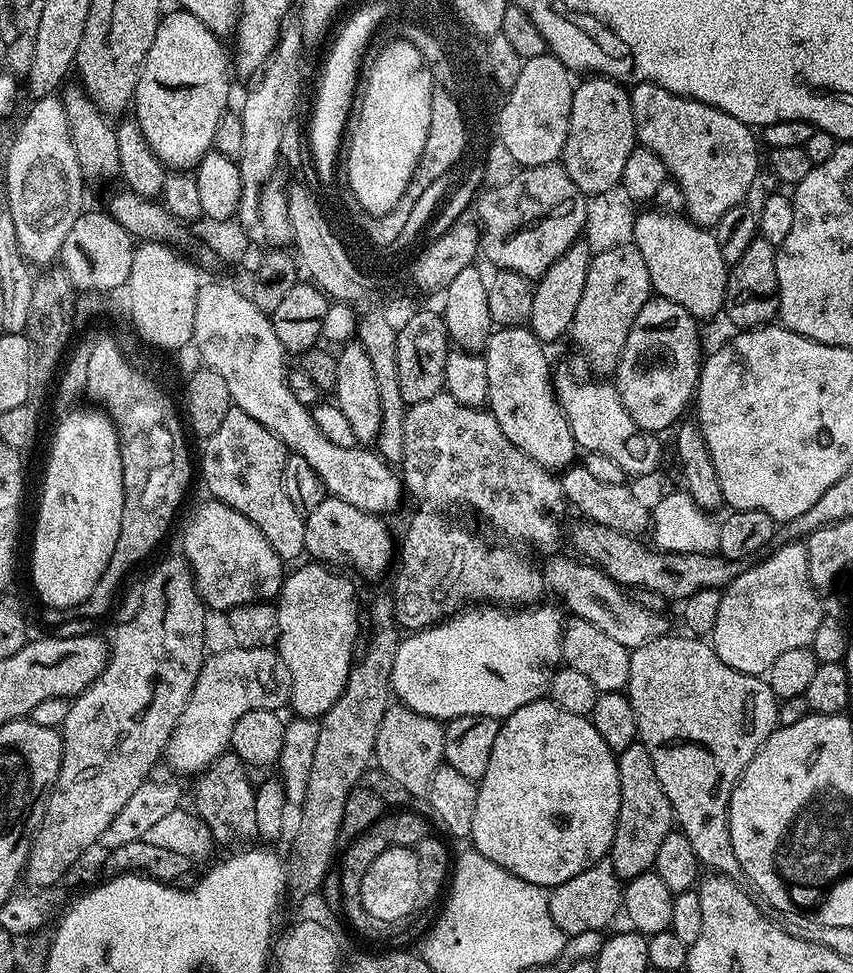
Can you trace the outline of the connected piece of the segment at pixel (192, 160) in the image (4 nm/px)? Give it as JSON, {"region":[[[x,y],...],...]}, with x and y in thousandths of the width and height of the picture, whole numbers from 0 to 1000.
{"region":[[[205,10],[206,12],[193,11],[188,18],[188,26],[181,35],[181,44],[176,46],[176,55],[171,55],[171,64],[166,68],[166,76],[162,80],[162,88],[159,89],[159,98],[157,100],[157,119],[164,124],[166,136],[171,138],[171,144],[176,146],[176,154],[181,154],[181,158],[189,166],[202,175],[225,175],[233,169],[234,163],[251,152],[251,134],[256,134],[256,121],[260,121],[260,117],[268,114],[267,98],[272,95],[272,82],[267,79],[267,70],[270,74],[270,58],[263,54],[259,38],[252,37],[242,26],[232,23],[232,18],[227,18],[227,14],[215,10]]]}

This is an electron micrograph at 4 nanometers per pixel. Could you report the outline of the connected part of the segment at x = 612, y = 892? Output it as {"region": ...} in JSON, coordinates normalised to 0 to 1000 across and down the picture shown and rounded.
{"region":[[[716,883],[703,884],[682,894],[682,898],[664,902],[664,906],[642,917],[642,930],[645,943],[649,943],[649,952],[654,952],[662,963],[682,960],[686,956],[702,958],[712,955],[712,950],[721,943],[722,937],[725,941],[729,933],[729,905],[720,894]]]}

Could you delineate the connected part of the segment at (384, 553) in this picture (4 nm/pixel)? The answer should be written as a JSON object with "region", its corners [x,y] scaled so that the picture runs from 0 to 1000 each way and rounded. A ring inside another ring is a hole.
{"region":[[[381,509],[380,514],[373,516],[373,520],[360,523],[356,532],[358,568],[370,578],[383,578],[389,582],[409,580],[429,595],[441,596],[462,580],[460,547],[450,534],[454,533],[449,529],[422,524],[420,520],[413,520],[410,516],[401,515],[395,510]]]}

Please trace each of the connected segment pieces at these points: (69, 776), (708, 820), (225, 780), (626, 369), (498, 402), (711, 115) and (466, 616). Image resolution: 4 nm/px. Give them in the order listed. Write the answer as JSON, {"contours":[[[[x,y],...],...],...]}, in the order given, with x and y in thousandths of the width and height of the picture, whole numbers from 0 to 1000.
{"contours":[[[[206,569],[198,576],[192,576],[178,588],[178,593],[169,600],[169,618],[164,621],[164,626],[132,652],[131,658],[129,654],[129,669],[127,671],[127,683],[120,689],[120,693],[111,701],[104,705],[102,709],[95,711],[93,715],[88,716],[81,723],[80,733],[73,745],[73,755],[75,757],[75,766],[73,767],[73,787],[68,791],[68,800],[63,804],[61,813],[56,815],[52,823],[52,836],[47,842],[47,848],[32,868],[30,875],[33,877],[33,885],[28,891],[27,903],[34,904],[39,914],[59,913],[67,910],[70,903],[79,898],[80,895],[88,893],[93,886],[94,879],[103,869],[114,866],[121,854],[129,849],[138,837],[143,828],[151,823],[152,818],[162,808],[175,801],[179,795],[178,788],[183,784],[189,784],[190,778],[193,776],[197,758],[202,753],[204,746],[220,716],[225,714],[225,706],[234,692],[234,686],[239,682],[239,675],[242,667],[239,667],[239,629],[242,630],[242,622],[234,616],[234,608],[230,605],[230,591],[225,589],[225,583],[220,581],[220,577],[216,575],[215,570]]],[[[784,652],[782,654],[774,654],[770,658],[763,658],[753,664],[740,667],[739,697],[736,698],[734,714],[739,726],[743,726],[746,755],[749,764],[757,767],[757,771],[762,775],[762,783],[767,783],[767,795],[771,795],[771,804],[776,804],[776,812],[781,816],[781,820],[785,820],[788,838],[795,844],[796,854],[802,856],[802,859],[809,865],[809,869],[814,869],[814,878],[831,897],[842,900],[853,900],[860,905],[866,905],[872,900],[872,895],[865,886],[865,882],[860,882],[860,869],[856,865],[853,822],[858,819],[858,812],[855,803],[862,804],[866,802],[870,790],[884,779],[884,775],[890,771],[896,760],[904,752],[910,751],[912,747],[910,743],[912,717],[903,709],[899,698],[880,695],[879,693],[870,693],[865,689],[860,689],[860,684],[851,684],[851,680],[846,680],[846,676],[842,676],[842,672],[835,667],[834,661],[829,657],[817,656],[810,652],[801,653],[791,654],[791,652]]],[[[268,771],[229,799],[230,827],[227,827],[227,834],[246,851],[254,868],[277,867],[272,869],[281,869],[291,865],[285,865],[285,863],[297,862],[301,858],[298,839],[300,810],[297,804],[294,806],[291,803],[290,792],[292,793],[292,790],[286,782],[275,773]]],[[[766,303],[748,319],[722,374],[720,394],[739,430],[749,440],[766,446],[774,446],[777,440],[787,441],[798,431],[802,418],[812,414],[823,373],[819,336],[816,326],[795,314],[795,310],[771,303]]],[[[586,335],[578,340],[565,359],[570,386],[574,388],[570,419],[589,438],[589,446],[626,475],[644,483],[660,483],[676,472],[678,457],[652,409],[649,378],[642,375],[637,360],[634,349],[618,335]]],[[[751,84],[740,91],[739,98],[741,100],[741,112],[743,113],[743,125],[746,126],[746,143],[751,149],[754,149],[754,151],[767,154],[776,162],[778,170],[783,172],[784,182],[791,185],[795,192],[802,196],[802,214],[804,215],[805,221],[814,229],[822,232],[837,232],[844,227],[846,220],[851,220],[851,216],[856,216],[860,212],[873,209],[876,196],[882,193],[882,189],[885,187],[886,179],[893,173],[891,160],[886,157],[886,144],[889,148],[889,140],[887,137],[886,140],[882,137],[885,135],[883,135],[878,128],[865,125],[865,121],[860,121],[856,117],[851,117],[837,109],[824,107],[818,103],[810,103],[807,99],[796,99],[795,97],[790,97],[785,92],[781,92],[770,86]]],[[[567,619],[562,623],[545,624],[504,645],[475,653],[467,664],[467,672],[462,672],[460,710],[463,718],[475,728],[517,742],[543,736],[590,738],[634,718],[641,712],[647,694],[659,682],[659,656],[664,640],[660,628],[657,630],[649,622],[638,620],[583,623]]]]}

